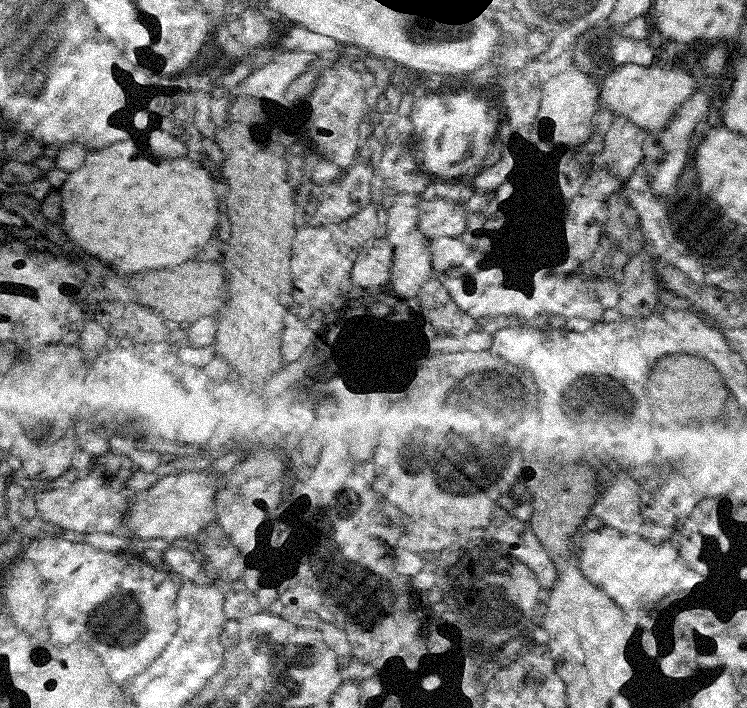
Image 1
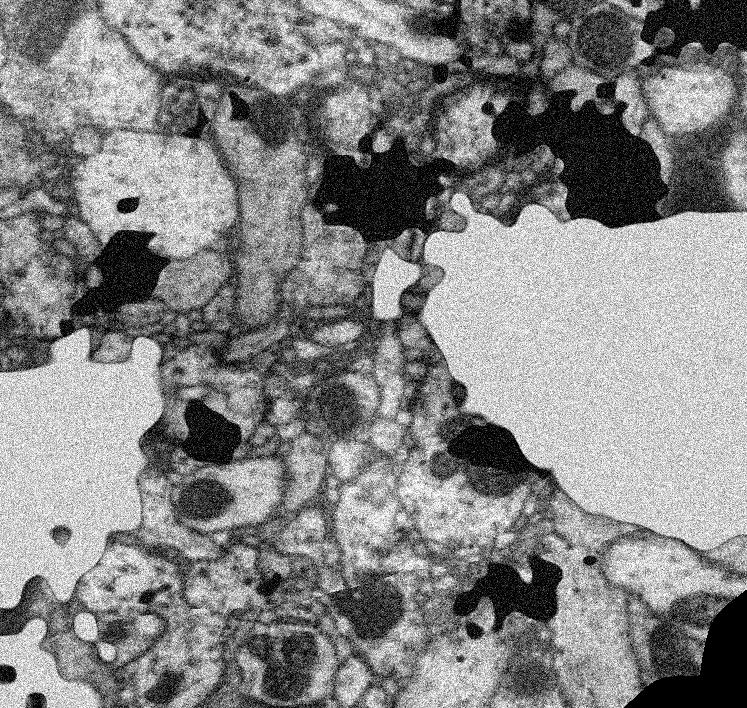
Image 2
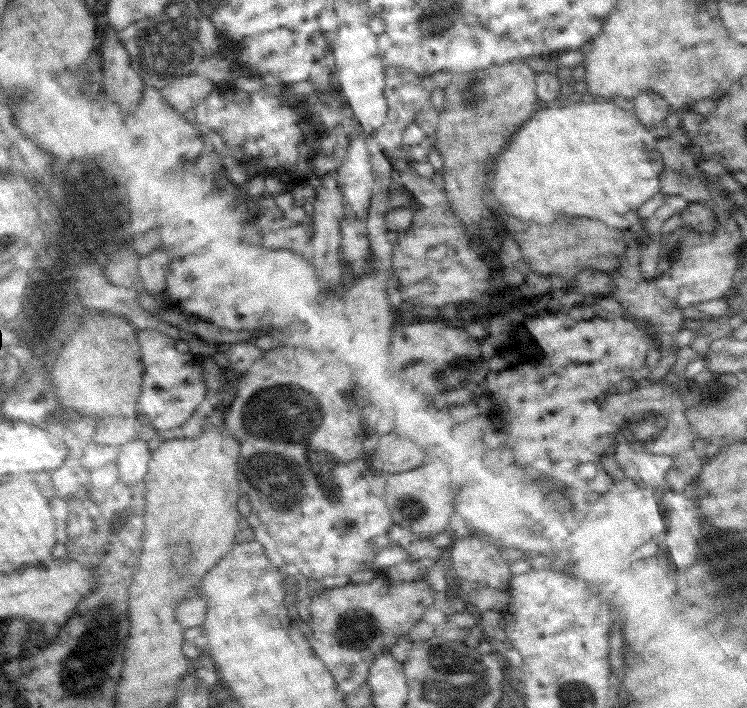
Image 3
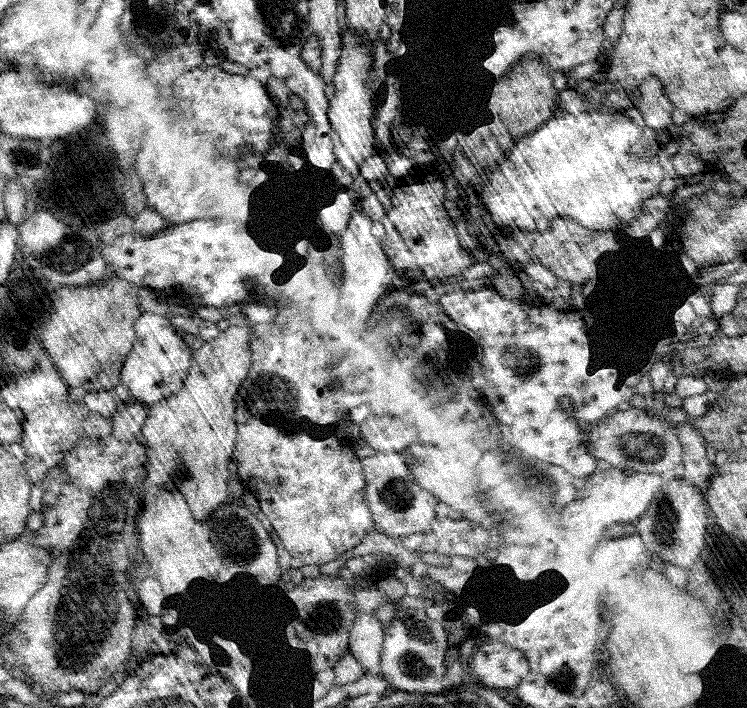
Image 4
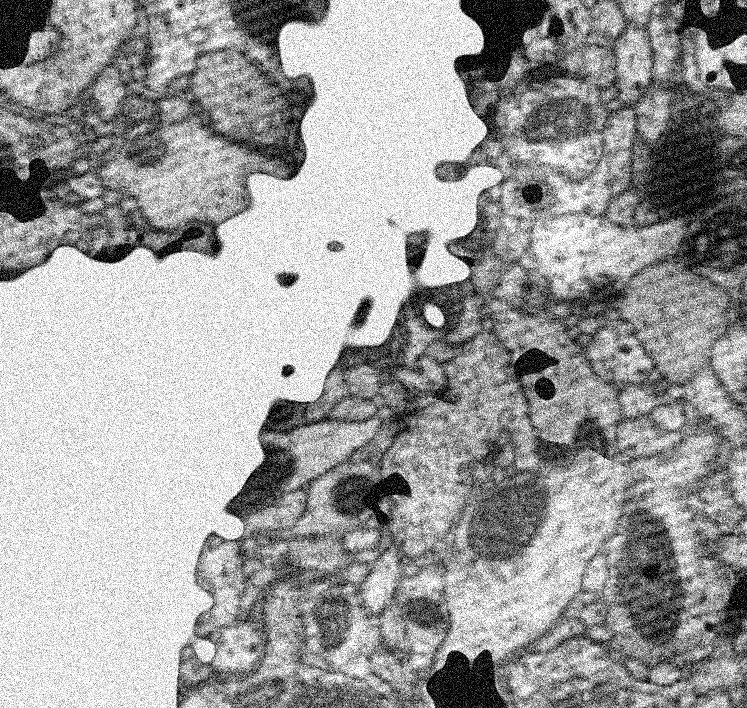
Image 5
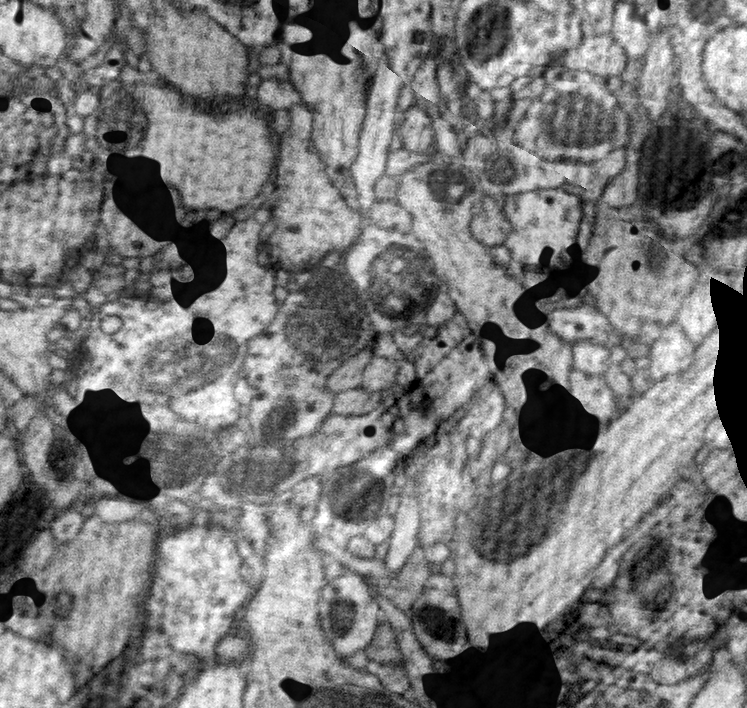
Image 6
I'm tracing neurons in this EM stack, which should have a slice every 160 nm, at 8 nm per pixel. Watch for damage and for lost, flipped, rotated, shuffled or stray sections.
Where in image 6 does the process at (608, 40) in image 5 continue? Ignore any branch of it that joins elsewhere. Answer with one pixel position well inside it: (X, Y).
(600, 7)

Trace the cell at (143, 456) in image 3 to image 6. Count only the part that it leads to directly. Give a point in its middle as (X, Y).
(588, 357)

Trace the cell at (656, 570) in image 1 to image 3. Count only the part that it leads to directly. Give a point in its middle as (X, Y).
(10, 616)

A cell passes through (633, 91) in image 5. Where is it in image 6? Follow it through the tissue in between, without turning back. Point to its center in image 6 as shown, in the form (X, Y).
(629, 29)

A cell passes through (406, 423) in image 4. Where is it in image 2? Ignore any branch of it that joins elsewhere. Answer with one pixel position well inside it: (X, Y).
(387, 435)

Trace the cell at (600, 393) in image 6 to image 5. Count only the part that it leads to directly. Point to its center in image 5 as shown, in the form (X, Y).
(638, 436)

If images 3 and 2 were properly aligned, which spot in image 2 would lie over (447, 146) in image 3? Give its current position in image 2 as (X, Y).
(296, 167)

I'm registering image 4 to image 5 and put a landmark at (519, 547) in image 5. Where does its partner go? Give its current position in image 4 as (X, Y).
(216, 563)

